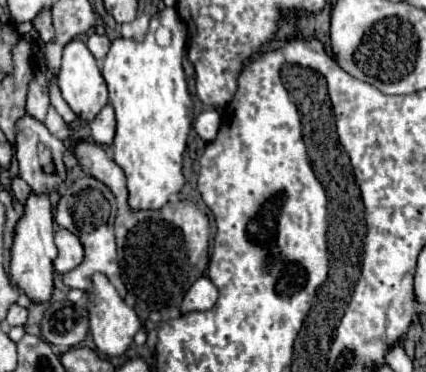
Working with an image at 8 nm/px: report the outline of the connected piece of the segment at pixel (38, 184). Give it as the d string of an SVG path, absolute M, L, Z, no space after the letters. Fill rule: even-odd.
M26 115L24 119L20 119L18 121L18 139L16 139L16 159L18 159L18 165L20 165L20 177L28 183L28 187L34 191L34 193L38 193L38 195L42 195L42 193L46 193L46 195L50 195L50 193L58 193L60 191L60 187L64 185L64 181L66 181L66 167L64 167L64 153L66 153L66 145L62 143L62 141L58 141L40 121L36 121L36 119L32 119L30 115ZM44 151L50 151L52 153L52 165L54 165L54 171L52 173L44 173L44 169L42 169L42 163L40 163L40 157L42 157L42 153Z

